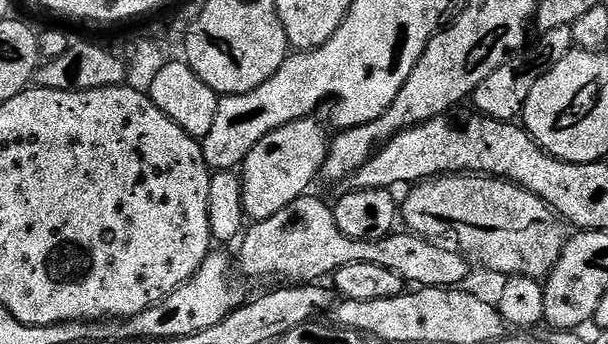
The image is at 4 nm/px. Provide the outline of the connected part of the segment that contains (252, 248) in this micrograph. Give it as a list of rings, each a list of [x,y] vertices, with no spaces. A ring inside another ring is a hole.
[[[313,196],[295,199],[295,203],[271,215],[271,219],[250,224],[244,230],[239,241],[241,250],[237,257],[235,253],[235,265],[242,278],[262,277],[273,281],[269,283],[307,285],[332,278],[343,267],[351,267],[351,263],[375,263],[378,267],[387,267],[387,271],[395,271],[395,275],[413,287],[449,289],[466,284],[471,265],[456,248],[444,249],[441,246],[444,244],[408,231],[394,231],[378,241],[351,239],[339,231],[333,205]]]

